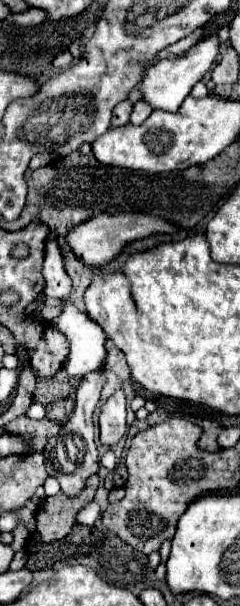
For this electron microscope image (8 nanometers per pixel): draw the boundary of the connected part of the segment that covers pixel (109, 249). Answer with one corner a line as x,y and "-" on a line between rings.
125,213
125,215
97,215
93,217
93,221
85,221
77,227
73,227
67,235
67,241
71,245
71,249
75,251
75,255
91,265
91,267
97,267
97,265
103,265
103,263
109,263
119,251
121,247
125,247
129,241
135,241
135,239
143,239
147,235
153,235
153,233
173,233
175,227
163,219
157,219
157,217
151,217
151,215
135,215
135,213

